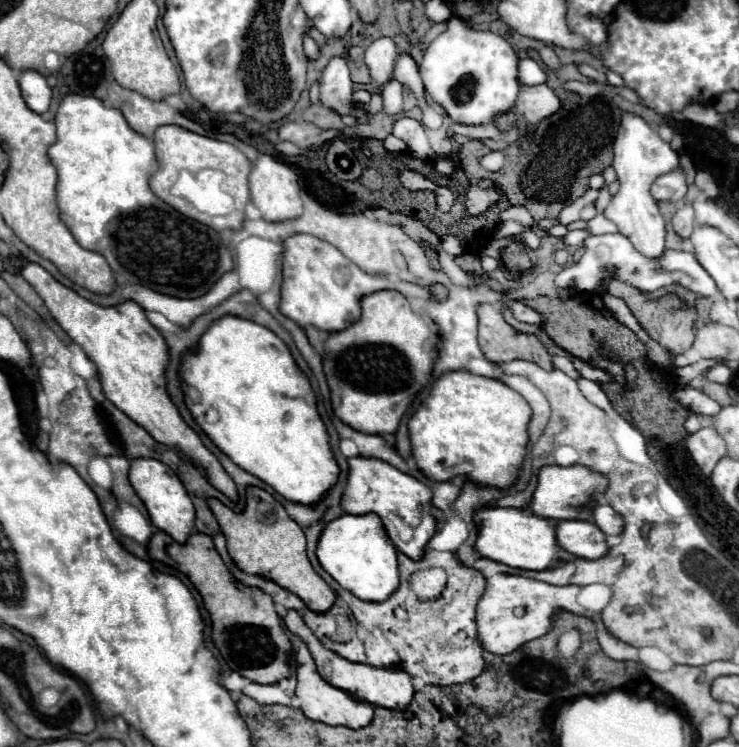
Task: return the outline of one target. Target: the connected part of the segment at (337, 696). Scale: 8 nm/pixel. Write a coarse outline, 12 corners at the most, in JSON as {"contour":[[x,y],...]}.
{"contour":[[306,645],[296,653],[296,699],[326,725],[362,729],[374,709],[326,683]]}

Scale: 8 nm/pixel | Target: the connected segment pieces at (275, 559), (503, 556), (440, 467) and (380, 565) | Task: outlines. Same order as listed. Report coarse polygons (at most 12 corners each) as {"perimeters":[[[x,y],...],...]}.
{"perimeters":[[[270,493],[234,513],[208,501],[234,563],[314,613],[334,591],[306,537]],[[480,509],[476,551],[520,569],[560,565],[556,525]],[[446,373],[410,417],[432,481],[508,489],[526,457],[528,401]],[[378,515],[326,525],[320,565],[362,601],[400,585]]]}

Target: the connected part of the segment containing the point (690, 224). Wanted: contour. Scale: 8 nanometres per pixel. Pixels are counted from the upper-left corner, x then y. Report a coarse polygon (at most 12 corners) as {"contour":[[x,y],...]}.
{"contour":[[692,203],[680,207],[672,217],[672,229],[680,237],[694,231]]}

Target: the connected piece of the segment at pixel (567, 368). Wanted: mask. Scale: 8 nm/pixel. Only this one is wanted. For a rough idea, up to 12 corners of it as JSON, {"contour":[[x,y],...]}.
{"contour":[[552,355],[554,367],[570,377],[578,377],[572,361],[562,355]]}

